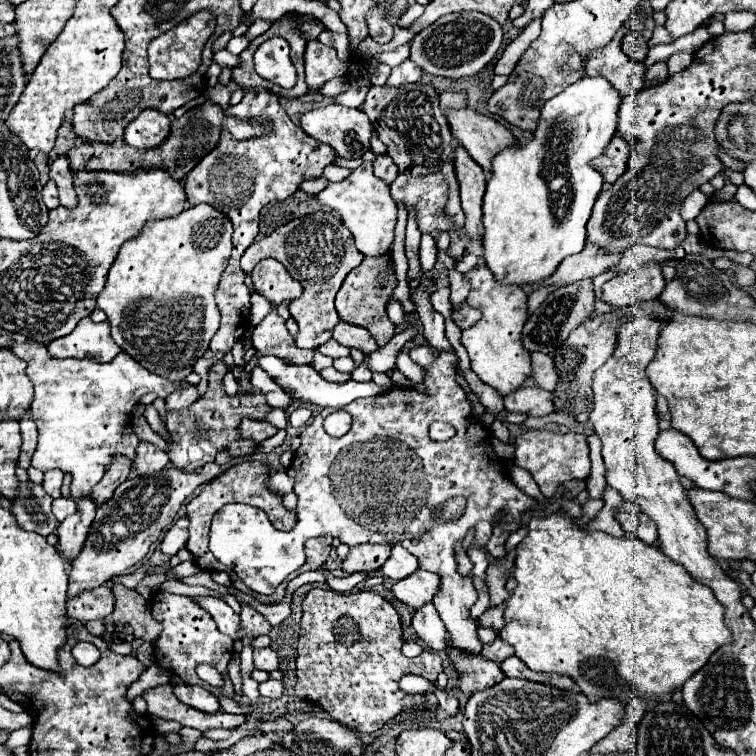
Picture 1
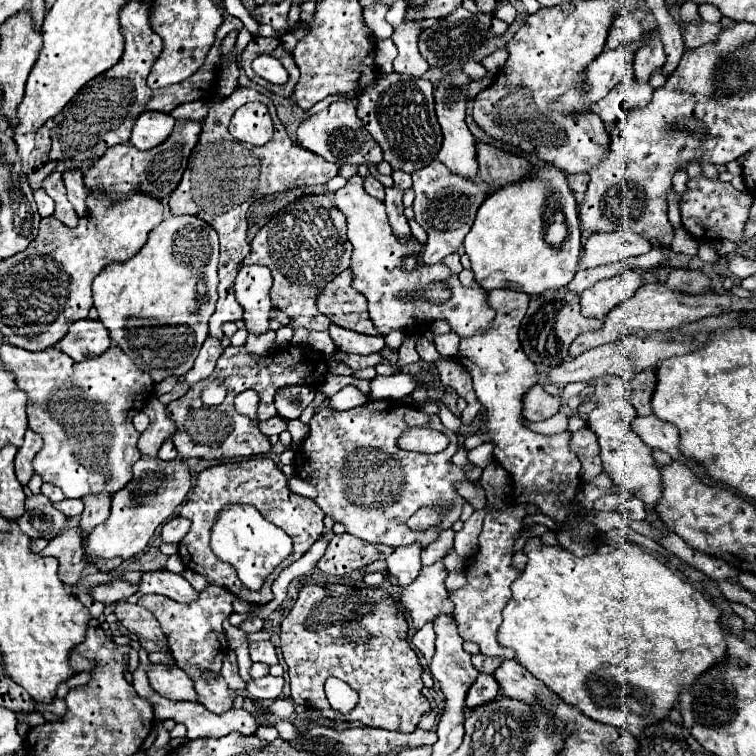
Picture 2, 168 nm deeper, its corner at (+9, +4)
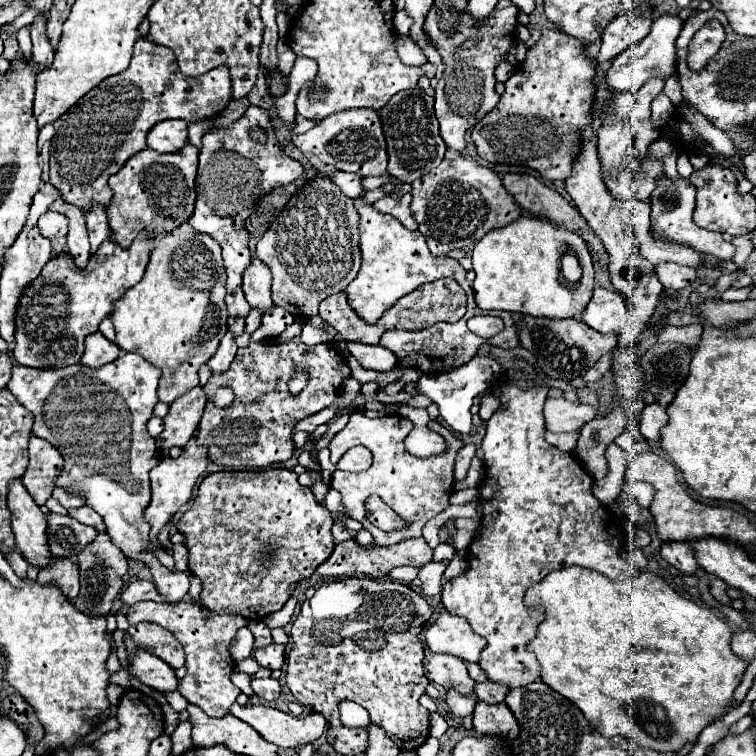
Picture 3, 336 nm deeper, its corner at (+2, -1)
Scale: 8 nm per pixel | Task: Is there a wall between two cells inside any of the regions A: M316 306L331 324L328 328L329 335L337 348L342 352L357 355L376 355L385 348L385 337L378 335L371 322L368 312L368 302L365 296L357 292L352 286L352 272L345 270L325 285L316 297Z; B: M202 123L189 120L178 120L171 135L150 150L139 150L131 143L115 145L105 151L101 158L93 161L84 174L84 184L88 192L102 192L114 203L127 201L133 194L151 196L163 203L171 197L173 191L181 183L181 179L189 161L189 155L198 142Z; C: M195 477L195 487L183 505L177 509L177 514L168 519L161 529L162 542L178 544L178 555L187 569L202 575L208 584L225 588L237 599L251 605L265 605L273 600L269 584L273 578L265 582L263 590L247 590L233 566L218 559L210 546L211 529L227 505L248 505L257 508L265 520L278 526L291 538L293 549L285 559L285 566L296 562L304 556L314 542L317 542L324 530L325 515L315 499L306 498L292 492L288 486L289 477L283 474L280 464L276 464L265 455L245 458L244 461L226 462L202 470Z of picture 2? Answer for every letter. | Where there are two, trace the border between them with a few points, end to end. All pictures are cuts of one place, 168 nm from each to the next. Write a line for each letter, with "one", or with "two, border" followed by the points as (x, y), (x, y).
A: two, border (331, 323), (358, 333), (377, 335)
B: one
C: two, border (176, 514), (190, 521), (188, 531), (178, 543)

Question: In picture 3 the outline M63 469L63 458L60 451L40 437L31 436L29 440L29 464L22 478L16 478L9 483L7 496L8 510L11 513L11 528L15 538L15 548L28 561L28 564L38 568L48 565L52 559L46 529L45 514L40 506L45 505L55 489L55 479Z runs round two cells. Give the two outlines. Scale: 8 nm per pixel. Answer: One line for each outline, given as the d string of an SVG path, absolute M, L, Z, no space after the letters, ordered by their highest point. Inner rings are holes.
M40 437L29 440L29 464L22 476L24 488L38 506L45 505L55 489L55 479L63 469L60 451Z
M22 478L9 483L7 504L11 513L15 548L28 564L38 568L48 565L53 555L47 543L45 514L24 488Z

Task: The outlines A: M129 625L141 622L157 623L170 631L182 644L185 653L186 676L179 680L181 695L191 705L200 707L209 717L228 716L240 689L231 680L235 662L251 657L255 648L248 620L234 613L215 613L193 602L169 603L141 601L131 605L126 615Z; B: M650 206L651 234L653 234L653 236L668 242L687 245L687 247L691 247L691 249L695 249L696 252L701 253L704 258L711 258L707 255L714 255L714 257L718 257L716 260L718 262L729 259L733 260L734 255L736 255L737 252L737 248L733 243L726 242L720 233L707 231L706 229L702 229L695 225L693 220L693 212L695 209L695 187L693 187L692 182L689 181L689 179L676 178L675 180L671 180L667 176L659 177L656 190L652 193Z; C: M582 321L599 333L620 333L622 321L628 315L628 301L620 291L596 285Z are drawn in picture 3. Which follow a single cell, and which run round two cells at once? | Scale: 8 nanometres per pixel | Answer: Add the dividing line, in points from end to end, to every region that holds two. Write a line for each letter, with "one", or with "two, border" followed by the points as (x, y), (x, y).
A: two, border (246, 626), (242, 626), (230, 641), (228, 650), (234, 662)
B: one
C: one

